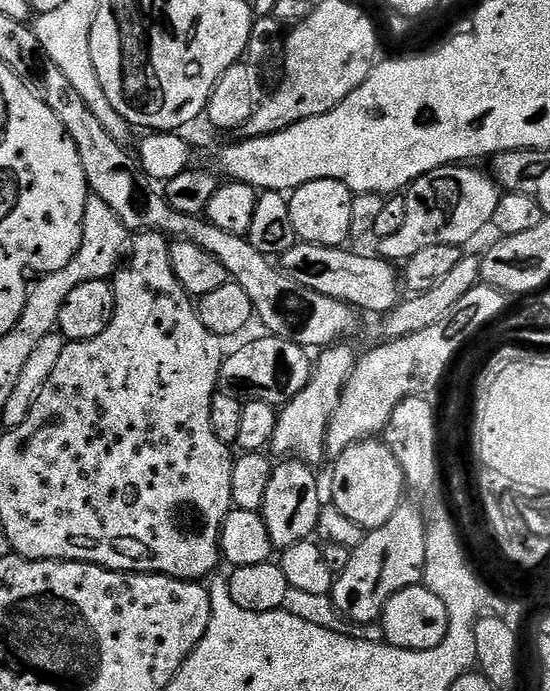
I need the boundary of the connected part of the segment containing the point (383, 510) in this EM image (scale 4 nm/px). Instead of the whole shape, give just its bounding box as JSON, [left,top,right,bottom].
[330,439,406,530]

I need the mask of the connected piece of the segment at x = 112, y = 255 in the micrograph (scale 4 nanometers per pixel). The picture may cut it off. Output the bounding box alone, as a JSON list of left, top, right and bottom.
[24,195,130,330]

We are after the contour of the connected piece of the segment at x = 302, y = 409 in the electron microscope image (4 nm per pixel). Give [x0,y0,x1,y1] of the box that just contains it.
[270,342,358,466]

